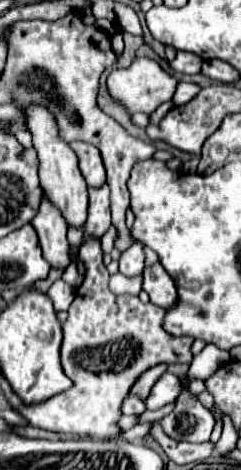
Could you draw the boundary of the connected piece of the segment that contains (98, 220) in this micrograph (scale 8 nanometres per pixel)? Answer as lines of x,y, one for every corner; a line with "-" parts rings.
103,185
101,189
89,187
89,217
85,221
83,244
89,238
101,238
112,224
109,213
109,187

